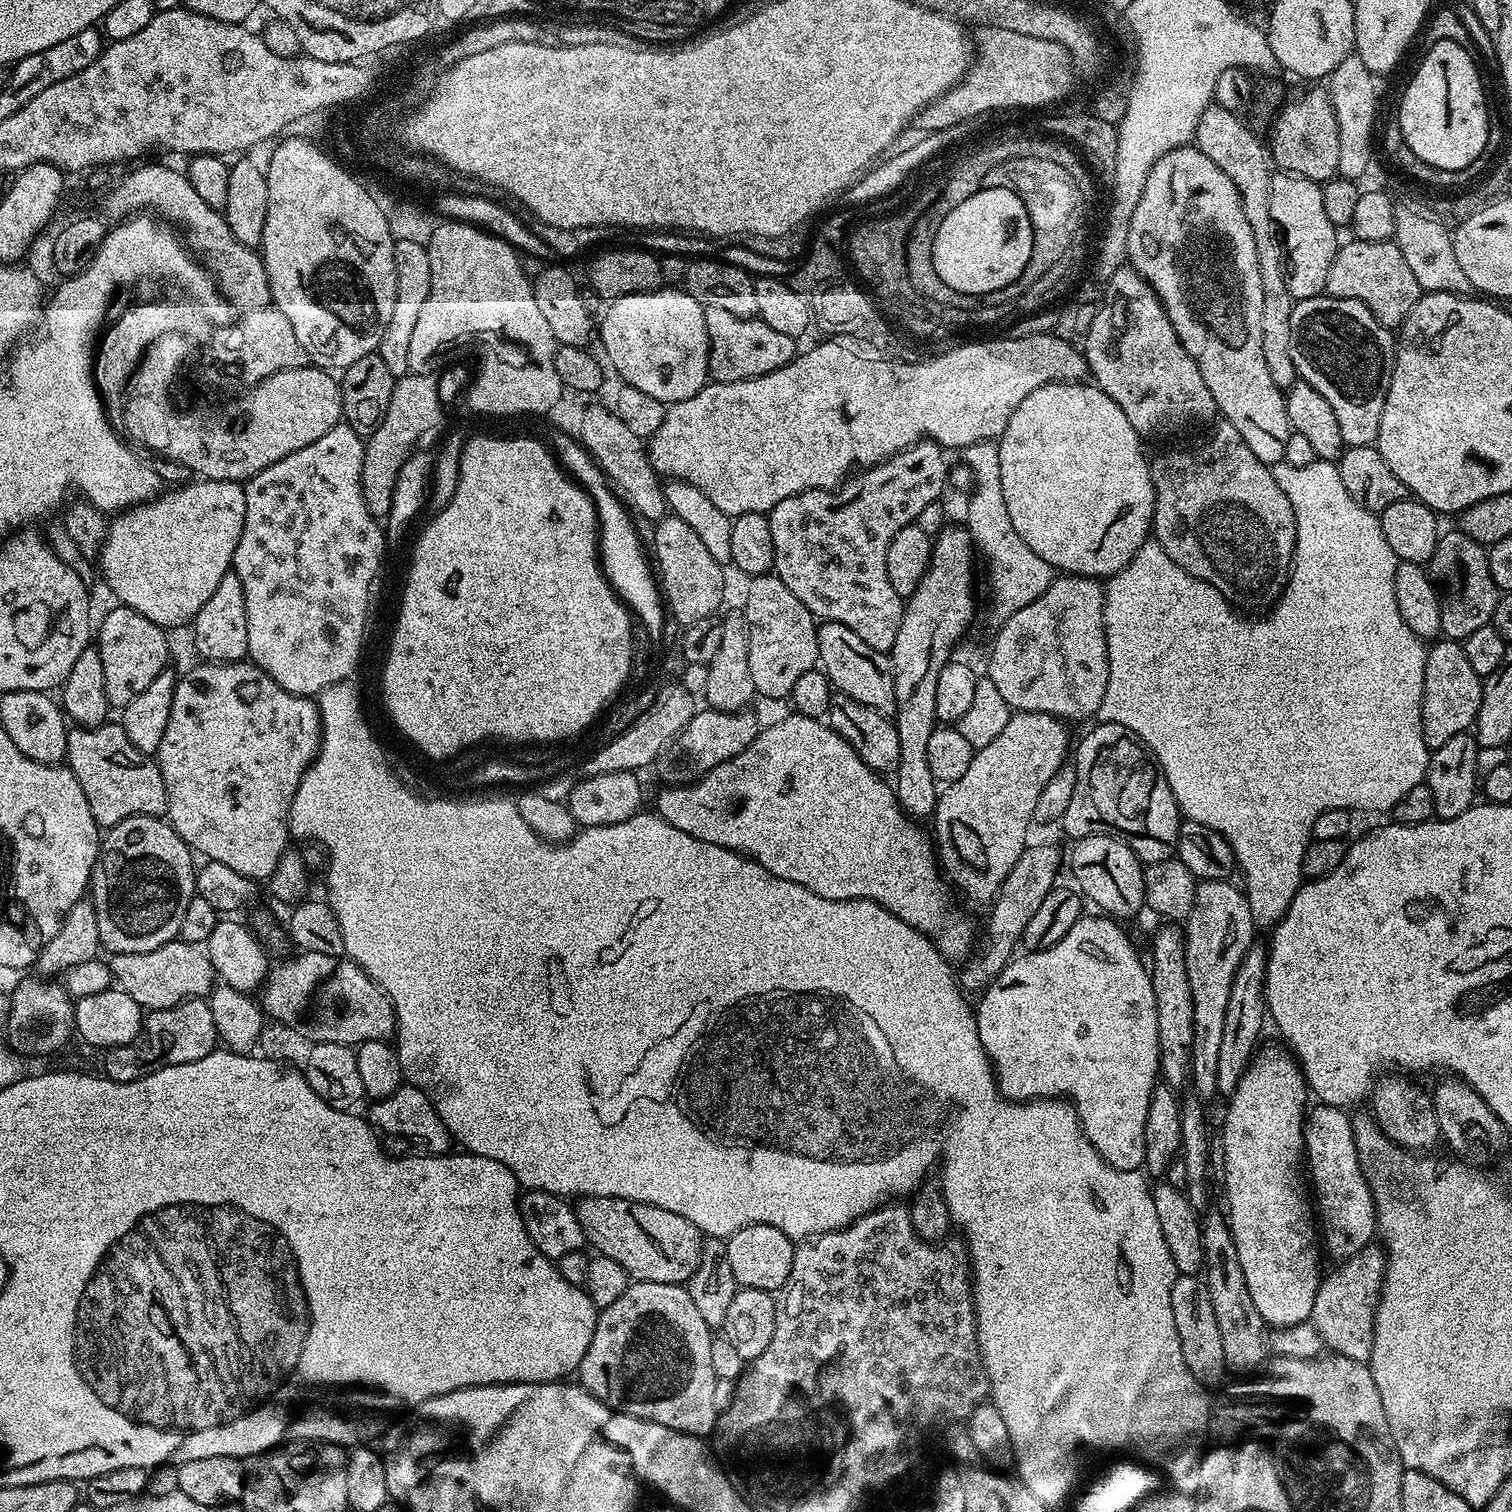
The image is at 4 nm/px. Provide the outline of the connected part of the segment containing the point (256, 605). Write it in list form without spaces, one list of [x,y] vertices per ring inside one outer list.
[[[346,422],[334,425],[318,442],[310,442],[310,446],[302,446],[302,450],[294,450],[294,454],[286,454],[274,466],[266,466],[257,476],[243,485],[246,494],[246,518],[242,526],[242,538],[238,538],[238,546],[234,550],[231,571],[242,582],[242,590],[246,594],[246,626],[248,627],[248,656],[251,663],[257,664],[267,676],[274,678],[282,690],[295,696],[315,697],[322,690],[340,684],[349,679],[352,671],[360,664],[360,655],[364,652],[364,627],[368,624],[368,599],[372,596],[372,583],[380,572],[380,563],[384,560],[386,549],[385,529],[377,517],[366,510],[366,502],[362,498],[362,458],[364,457],[365,437],[359,436]]]

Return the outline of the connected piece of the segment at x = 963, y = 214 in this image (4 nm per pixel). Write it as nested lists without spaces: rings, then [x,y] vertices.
[[[985,190],[984,196],[969,198],[968,204],[960,204],[944,228],[938,230],[937,268],[949,279],[950,284],[966,286],[967,292],[984,292],[986,286],[994,286],[1000,278],[1016,276],[1020,268],[1024,268],[1024,260],[1028,260],[1028,220],[1024,220],[1024,207],[1016,204],[1016,196],[1008,196],[1006,190]]]

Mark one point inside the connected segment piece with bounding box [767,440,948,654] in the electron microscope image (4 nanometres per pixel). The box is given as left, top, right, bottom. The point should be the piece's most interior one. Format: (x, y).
(830, 546)

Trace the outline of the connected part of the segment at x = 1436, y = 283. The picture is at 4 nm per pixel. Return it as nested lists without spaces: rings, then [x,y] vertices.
[[[1397,207],[1394,214],[1394,242],[1400,247],[1402,258],[1406,258],[1406,266],[1410,266],[1421,290],[1467,296],[1473,291],[1472,283],[1458,263],[1458,254],[1454,254],[1453,233],[1447,228],[1449,225],[1441,220],[1431,220],[1426,213],[1415,212],[1412,208]]]

